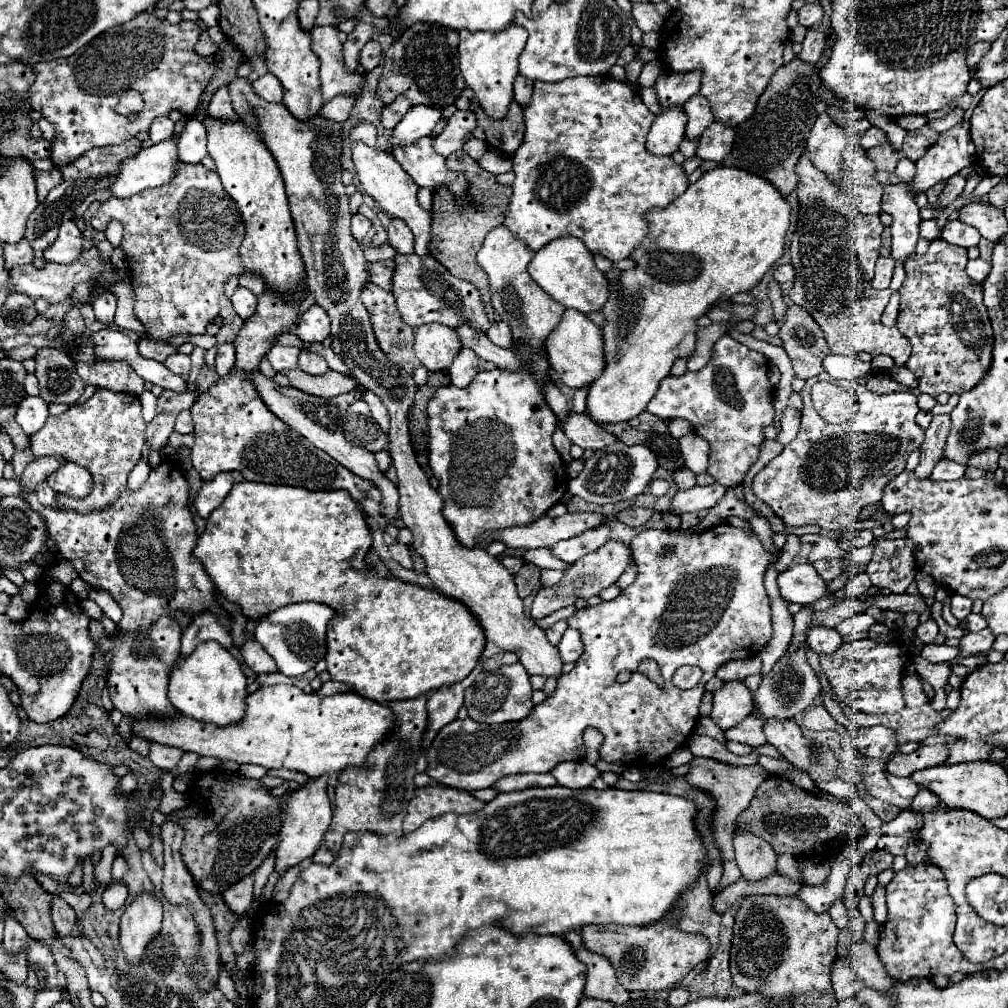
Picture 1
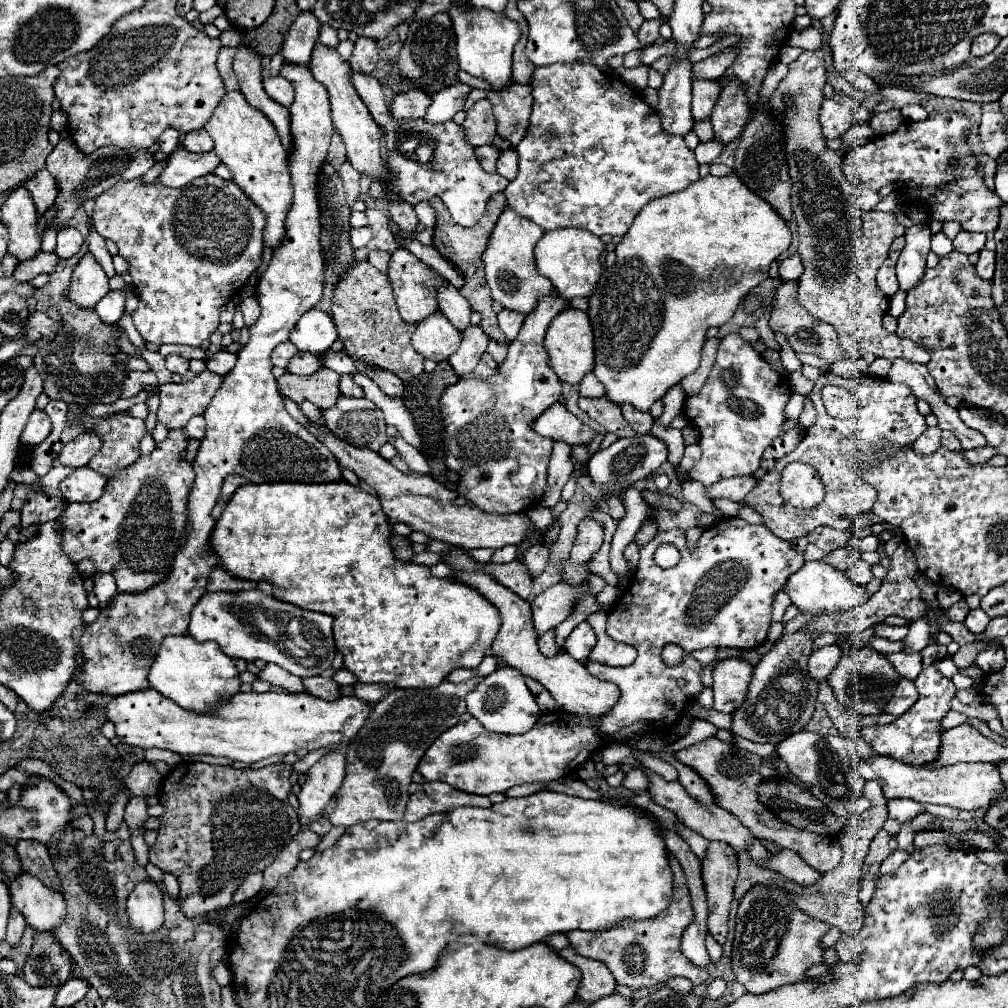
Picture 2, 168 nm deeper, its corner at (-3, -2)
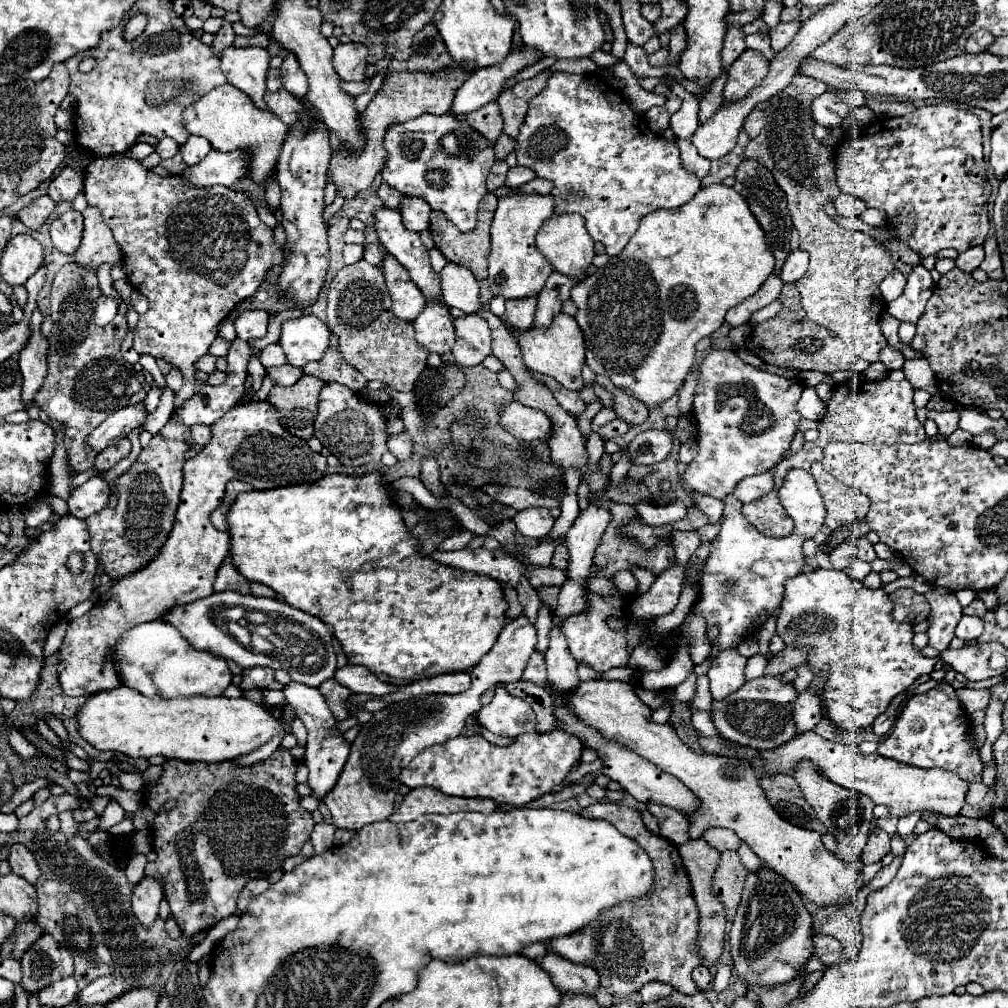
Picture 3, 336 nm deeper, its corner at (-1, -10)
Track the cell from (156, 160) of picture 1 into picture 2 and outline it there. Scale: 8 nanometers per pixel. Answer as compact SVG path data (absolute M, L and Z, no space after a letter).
M177 148L169 158L167 166L161 172L159 180L171 188L181 188L195 178L211 174L219 160L214 150L205 153L187 152L185 148Z

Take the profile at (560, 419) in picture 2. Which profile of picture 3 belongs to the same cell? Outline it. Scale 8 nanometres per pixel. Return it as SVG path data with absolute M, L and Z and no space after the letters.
M511 402L501 412L501 426L519 440L539 442L549 440L549 416L527 408L519 402Z

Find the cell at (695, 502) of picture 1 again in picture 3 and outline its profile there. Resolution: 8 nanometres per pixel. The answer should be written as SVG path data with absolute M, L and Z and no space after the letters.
M769 470L769 472L757 474L757 476L743 478L737 484L737 488L733 490L733 494L737 496L737 500L741 500L745 504L745 502L753 502L753 500L765 496L771 488L773 488L773 472Z

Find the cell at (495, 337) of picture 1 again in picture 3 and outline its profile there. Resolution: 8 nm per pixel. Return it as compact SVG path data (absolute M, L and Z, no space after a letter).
M523 298L523 300L507 300L507 310L503 314L503 322L511 330L527 330L533 324L537 300Z

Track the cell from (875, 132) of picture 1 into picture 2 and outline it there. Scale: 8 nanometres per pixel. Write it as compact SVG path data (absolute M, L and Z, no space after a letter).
M854 123L842 136L843 148L844 150L852 150L858 145L866 144L873 137L873 130L868 124L860 125L859 123Z

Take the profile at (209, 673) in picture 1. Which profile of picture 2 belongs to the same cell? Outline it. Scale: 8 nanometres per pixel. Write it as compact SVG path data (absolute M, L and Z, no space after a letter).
M189 634L165 636L149 668L147 680L149 680L149 686L155 688L159 694L173 700L181 708L187 708L193 712L215 708L221 698L237 694L241 686L235 662L227 654L223 654L215 642L199 644L191 640Z

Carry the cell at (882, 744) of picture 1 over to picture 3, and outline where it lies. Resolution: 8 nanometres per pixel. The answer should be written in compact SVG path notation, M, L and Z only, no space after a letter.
M941 682L933 690L925 694L915 694L903 706L891 734L887 734L879 746L877 754L885 758L893 758L917 768L943 768L967 782L981 782L983 764L979 760L979 752L969 748L967 738L967 714L957 702L955 688Z

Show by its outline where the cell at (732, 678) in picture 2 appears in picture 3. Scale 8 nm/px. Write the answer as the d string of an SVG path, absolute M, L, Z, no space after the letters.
M735 648L733 650L721 650L719 656L713 660L711 670L707 672L711 682L711 694L715 700L723 700L731 692L743 686L745 682L745 664L747 658L743 658Z

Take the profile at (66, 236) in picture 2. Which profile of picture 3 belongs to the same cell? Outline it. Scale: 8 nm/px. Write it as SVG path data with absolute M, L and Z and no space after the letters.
M69 210L53 220L51 224L51 240L55 248L63 254L73 254L83 236L83 216L77 210Z

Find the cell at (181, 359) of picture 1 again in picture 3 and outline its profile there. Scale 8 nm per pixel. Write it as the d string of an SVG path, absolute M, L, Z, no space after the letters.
M171 368L165 378L167 378L167 388L171 388L173 392L179 392L179 388L183 388L183 372L179 368Z

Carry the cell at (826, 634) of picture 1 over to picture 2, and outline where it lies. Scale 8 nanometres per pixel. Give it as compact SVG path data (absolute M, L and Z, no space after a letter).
M825 646L821 650L815 650L811 656L809 656L809 674L815 678L815 682L825 682L829 672L837 666L841 658L841 650L839 646Z

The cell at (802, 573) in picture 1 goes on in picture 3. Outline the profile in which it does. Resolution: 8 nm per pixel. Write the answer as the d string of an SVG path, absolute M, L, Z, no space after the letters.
M817 568L813 572L803 572L787 580L785 596L781 602L781 610L777 616L777 634L785 640L785 644L795 646L811 646L809 664L813 670L819 672L827 668L827 682L825 682L825 712L833 724L843 730L861 732L873 724L873 720L885 712L891 700L907 690L919 676L931 674L933 666L939 662L939 656L925 658L919 650L911 646L913 630L911 624L893 622L889 612L893 604L883 590L869 590L857 580L851 580L845 572L839 570L823 570Z

